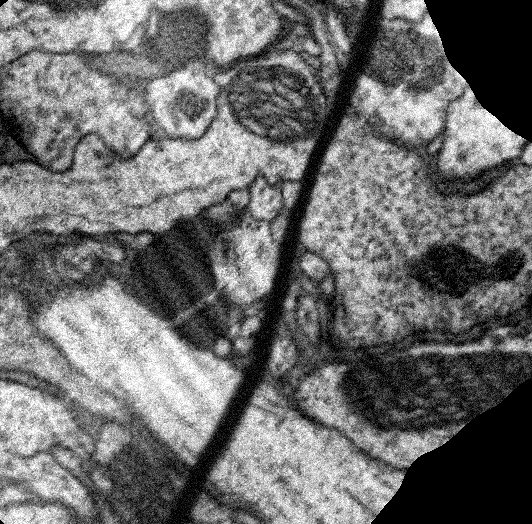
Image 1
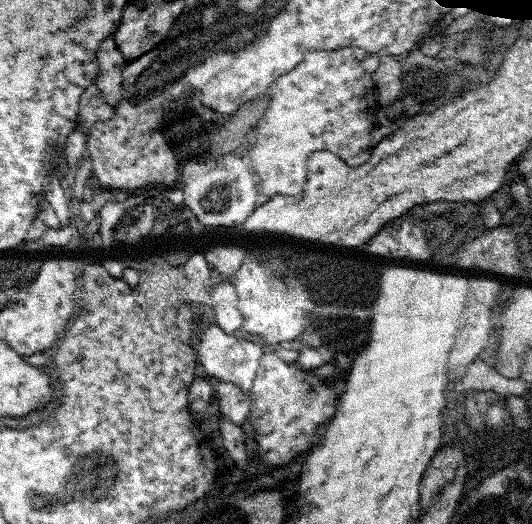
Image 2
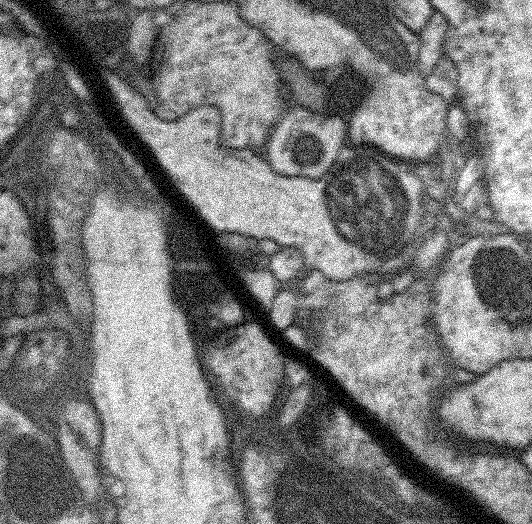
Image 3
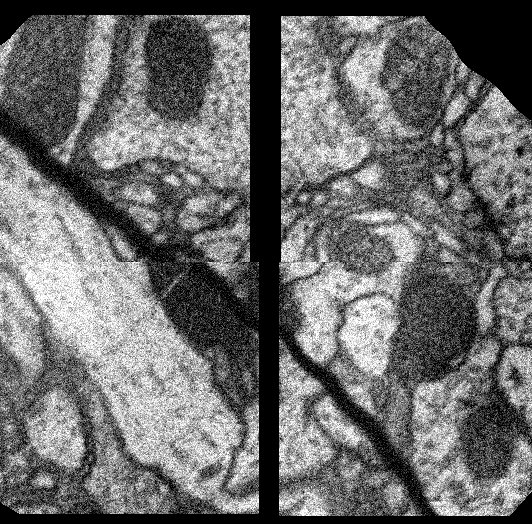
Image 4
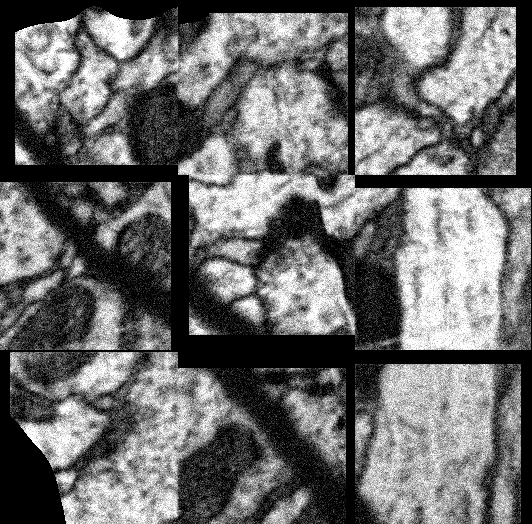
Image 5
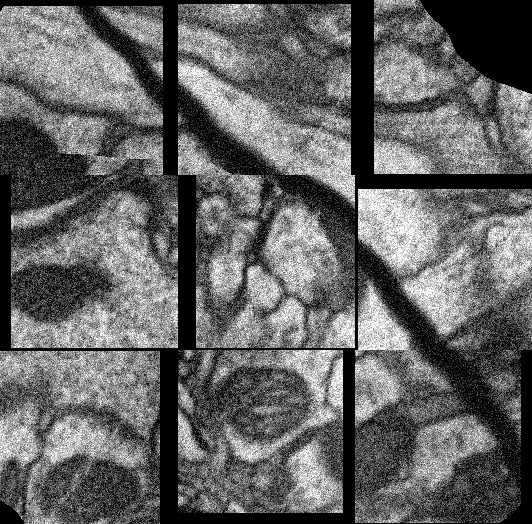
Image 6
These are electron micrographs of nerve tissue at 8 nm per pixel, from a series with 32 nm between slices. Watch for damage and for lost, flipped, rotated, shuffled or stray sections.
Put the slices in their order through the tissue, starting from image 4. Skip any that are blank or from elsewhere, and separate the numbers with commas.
4, 5, 6, 1, 2, 3

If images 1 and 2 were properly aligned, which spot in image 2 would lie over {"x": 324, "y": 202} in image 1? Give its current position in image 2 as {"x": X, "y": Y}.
{"x": 154, "y": 340}

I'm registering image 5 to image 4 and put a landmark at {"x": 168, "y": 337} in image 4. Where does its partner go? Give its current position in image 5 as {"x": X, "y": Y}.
{"x": 412, "y": 301}

